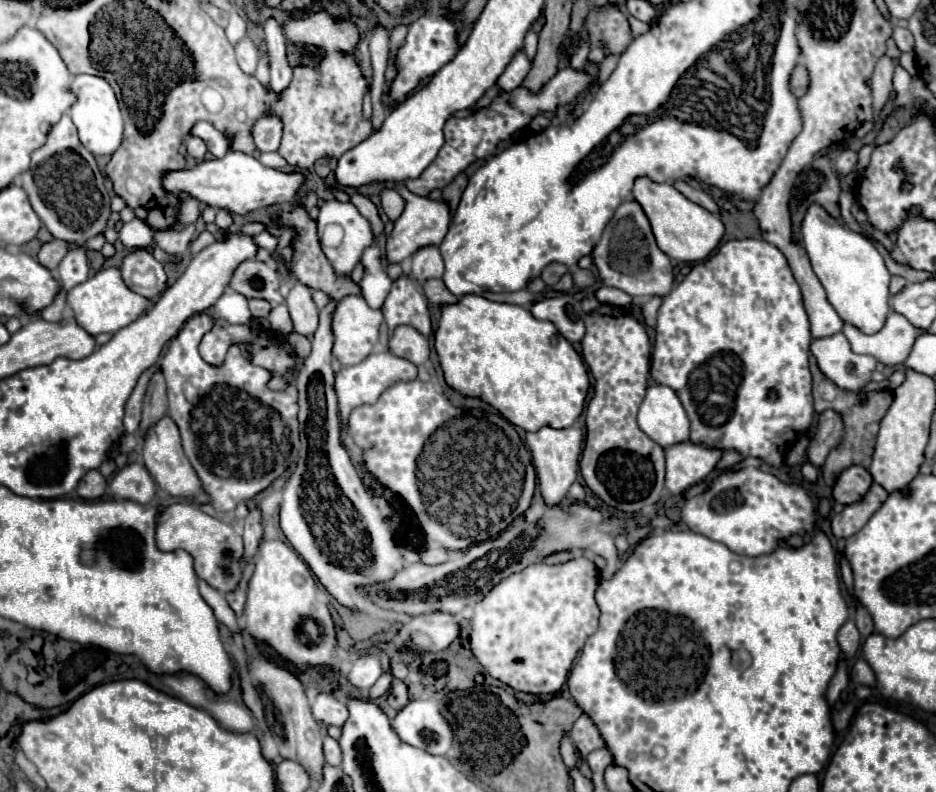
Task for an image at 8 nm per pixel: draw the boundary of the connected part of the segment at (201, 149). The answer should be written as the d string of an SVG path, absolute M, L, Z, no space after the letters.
M192 136L192 138L186 140L186 148L188 148L188 154L194 156L196 160L202 160L204 154L206 154L206 144L204 144L204 140L202 140L202 138L196 138L196 136Z

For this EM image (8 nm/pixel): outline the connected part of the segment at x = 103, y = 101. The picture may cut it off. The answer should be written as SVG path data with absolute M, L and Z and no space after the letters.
M80 74L74 78L70 90L76 94L76 102L70 108L70 118L78 128L80 142L96 156L110 156L122 142L122 114L118 108L118 100L110 84L100 76Z

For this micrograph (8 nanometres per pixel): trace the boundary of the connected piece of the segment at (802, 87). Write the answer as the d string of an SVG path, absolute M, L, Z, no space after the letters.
M798 64L794 74L792 74L792 80L790 80L790 86L792 86L792 92L802 98L806 92L808 92L808 86L810 86L810 76L808 76L808 70L804 64Z

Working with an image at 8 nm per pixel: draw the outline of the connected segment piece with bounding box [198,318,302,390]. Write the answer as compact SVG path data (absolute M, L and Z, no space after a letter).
M216 318L212 330L202 336L202 342L200 342L198 350L200 350L200 356L202 356L204 362L208 362L210 366L222 366L222 362L224 362L224 358L228 354L228 348L232 344L238 344L238 346L244 344L244 346L250 348L250 362L254 366L262 366L264 370L270 372L268 388L272 388L272 390L286 390L286 386L288 386L286 374L288 372L292 372L292 378L298 378L298 374L300 374L302 360L292 352L290 344L286 340L282 340L282 344L280 344L280 340L272 332L264 332L262 328L258 328L256 322L250 322L250 324L230 324L226 320L222 320L222 318Z

